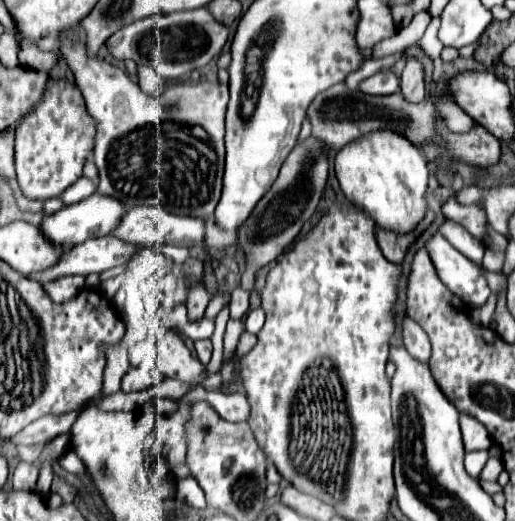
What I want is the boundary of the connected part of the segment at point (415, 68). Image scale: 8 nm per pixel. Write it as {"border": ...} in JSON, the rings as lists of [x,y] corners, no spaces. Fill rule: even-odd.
{"border":[[[409,60],[403,76],[401,76],[401,94],[405,100],[423,102],[425,100],[425,80],[423,80],[423,66],[417,60]]]}

